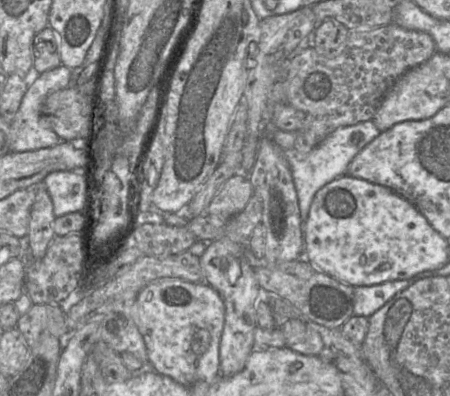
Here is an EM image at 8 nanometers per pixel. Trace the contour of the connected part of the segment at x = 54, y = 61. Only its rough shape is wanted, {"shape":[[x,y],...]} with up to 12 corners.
{"shape":[[49,26],[33,40],[38,74],[61,65],[59,38]]}

